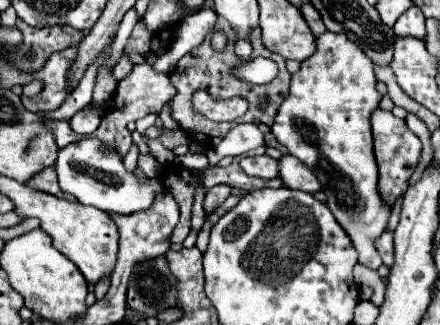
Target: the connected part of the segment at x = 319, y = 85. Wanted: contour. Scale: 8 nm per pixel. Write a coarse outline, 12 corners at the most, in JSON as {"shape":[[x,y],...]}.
{"shape":[[326,31],[270,127],[312,169],[368,269],[378,191],[372,61]]}

